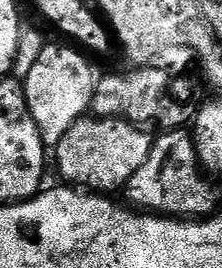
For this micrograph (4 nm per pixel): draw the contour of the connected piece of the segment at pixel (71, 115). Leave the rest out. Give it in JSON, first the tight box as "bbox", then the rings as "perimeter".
{"bbox":[24,42,96,150],"perimeter":[[[66,42],[61,43],[47,43],[40,58],[36,58],[32,70],[28,70],[24,78],[32,122],[36,122],[36,130],[40,130],[42,143],[50,150],[57,149],[64,134],[68,134],[68,130],[72,130],[72,126],[76,126],[76,122],[91,111],[90,103],[96,83],[96,72],[90,69],[89,62],[85,60],[87,57],[77,47]]]}

